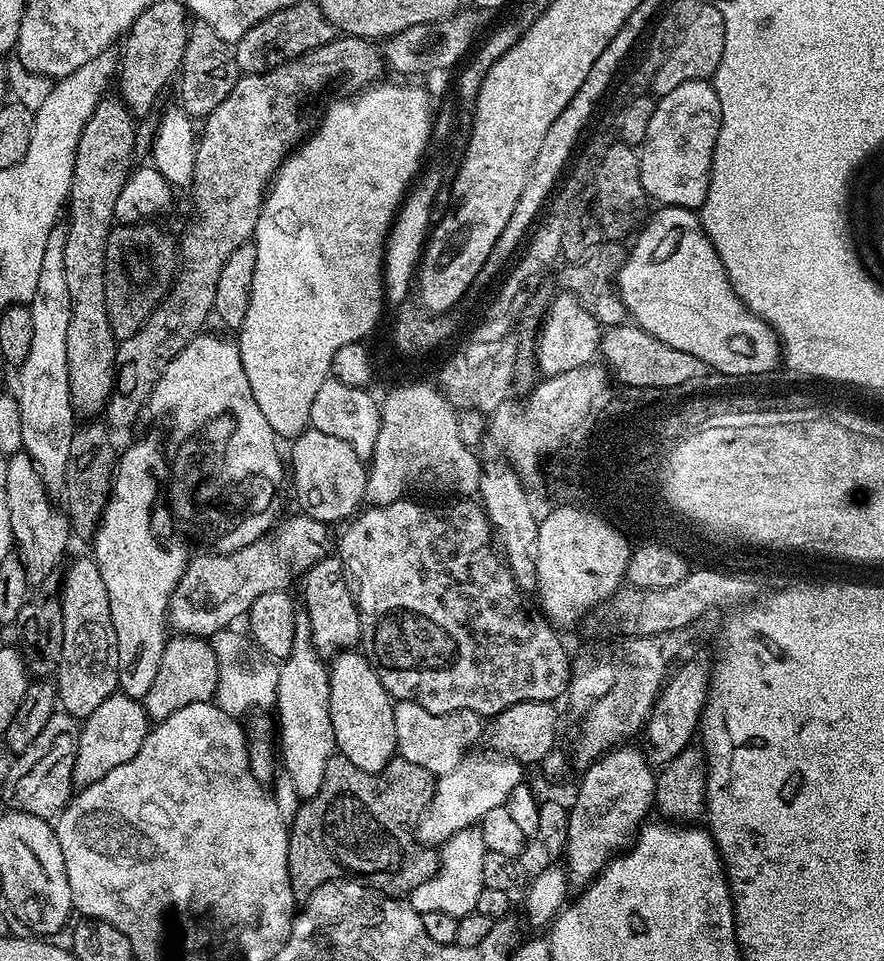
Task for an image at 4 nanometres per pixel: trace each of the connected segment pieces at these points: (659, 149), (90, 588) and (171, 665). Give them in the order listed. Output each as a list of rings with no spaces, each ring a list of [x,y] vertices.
[[[706,80],[682,82],[682,86],[674,86],[670,94],[655,101],[646,138],[638,151],[642,186],[657,205],[693,210],[703,206],[721,122],[722,102],[718,102],[718,94]]]
[[[91,555],[80,556],[68,569],[62,572],[60,601],[62,602],[62,646],[58,665],[58,704],[65,713],[83,722],[87,716],[94,714],[106,698],[110,698],[120,687],[118,682],[118,642],[114,634],[114,622],[110,618],[110,598],[106,598],[106,582],[102,582],[102,574],[98,570],[95,559]]]
[[[176,634],[168,641],[162,654],[162,666],[142,701],[149,721],[159,722],[170,718],[170,714],[190,706],[194,702],[209,702],[218,683],[219,663],[209,641],[203,636]]]

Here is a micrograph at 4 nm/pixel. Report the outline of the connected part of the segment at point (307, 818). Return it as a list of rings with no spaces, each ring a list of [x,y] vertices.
[[[339,754],[326,762],[322,790],[314,798],[303,801],[297,816],[288,829],[288,873],[290,886],[297,901],[307,900],[318,886],[331,880],[359,880],[361,884],[386,896],[407,897],[426,878],[438,870],[440,857],[437,849],[425,846],[416,838],[416,823],[428,809],[436,789],[437,777],[426,766],[394,758],[380,772],[358,770],[350,758]]]

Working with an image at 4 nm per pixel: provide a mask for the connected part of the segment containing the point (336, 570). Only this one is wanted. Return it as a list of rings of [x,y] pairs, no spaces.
[[[339,555],[322,557],[313,568],[303,573],[304,604],[302,610],[310,622],[312,646],[321,658],[335,658],[339,652],[355,649],[360,644],[360,615],[356,609],[354,589]]]

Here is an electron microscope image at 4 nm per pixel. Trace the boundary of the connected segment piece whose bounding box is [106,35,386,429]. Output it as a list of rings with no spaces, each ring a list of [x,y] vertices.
[[[345,35],[333,38],[326,46],[318,46],[293,60],[287,60],[268,72],[250,72],[241,75],[234,90],[222,98],[222,106],[214,110],[203,121],[202,131],[196,146],[196,165],[194,166],[192,204],[196,207],[196,221],[189,226],[178,240],[178,271],[172,281],[172,288],[166,297],[166,306],[155,308],[150,318],[132,339],[119,341],[116,350],[116,381],[106,405],[107,423],[113,429],[128,428],[140,412],[145,411],[150,394],[162,378],[162,370],[179,354],[195,336],[205,331],[204,323],[214,312],[214,290],[218,290],[218,274],[226,266],[226,258],[238,250],[238,246],[249,243],[255,237],[260,224],[260,211],[268,194],[270,181],[276,175],[284,159],[305,139],[304,124],[300,121],[300,111],[312,116],[316,108],[323,109],[330,98],[341,93],[355,94],[379,81],[386,72],[383,55],[371,40]]]

